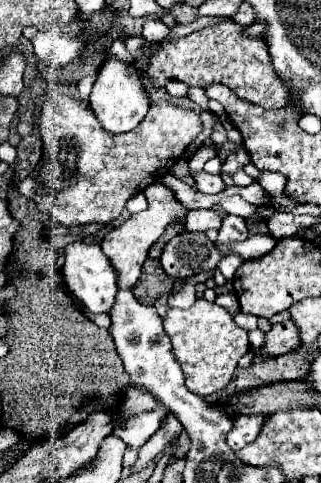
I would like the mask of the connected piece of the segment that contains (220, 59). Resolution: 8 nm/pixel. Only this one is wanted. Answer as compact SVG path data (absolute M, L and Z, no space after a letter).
M224 20L216 26L202 28L184 38L158 44L152 48L152 60L148 72L154 76L156 86L164 86L166 78L176 78L188 86L200 86L200 88L204 88L210 82L222 82L230 86L238 98L250 100L266 110L282 108L288 98L288 88L274 74L266 44L258 38L244 38L240 36L240 32L242 26Z

